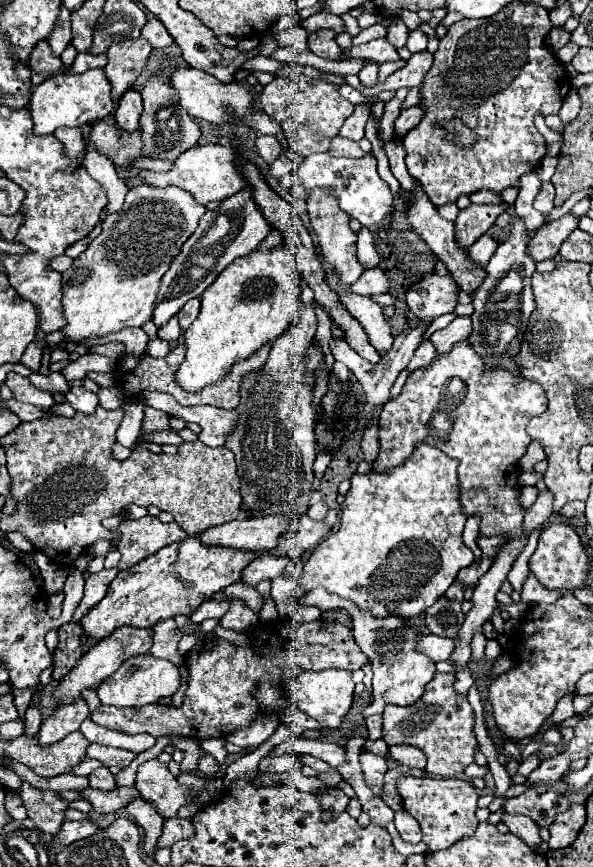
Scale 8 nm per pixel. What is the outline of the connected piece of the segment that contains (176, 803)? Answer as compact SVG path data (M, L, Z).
M156 758L138 766L134 788L140 792L142 798L154 802L158 812L166 820L174 818L178 808L194 798L200 800L202 804L208 804L214 798L214 794L208 794L208 792L188 796L188 788L178 784L178 780L170 774L168 766Z

